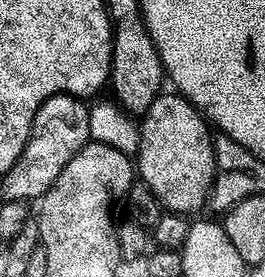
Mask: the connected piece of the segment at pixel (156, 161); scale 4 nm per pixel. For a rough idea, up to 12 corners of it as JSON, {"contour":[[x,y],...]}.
{"contour":[[168,90],[139,121],[138,176],[196,214],[216,177],[200,109]]}

